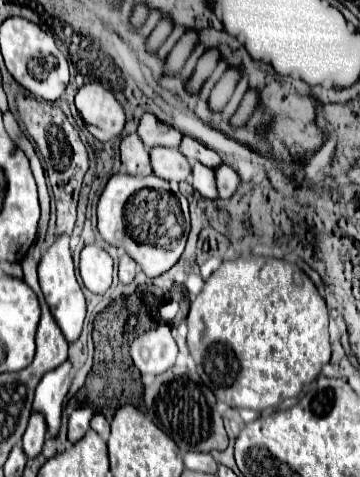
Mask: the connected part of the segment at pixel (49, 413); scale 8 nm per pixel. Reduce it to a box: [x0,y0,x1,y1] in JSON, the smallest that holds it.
[31,362,71,438]

